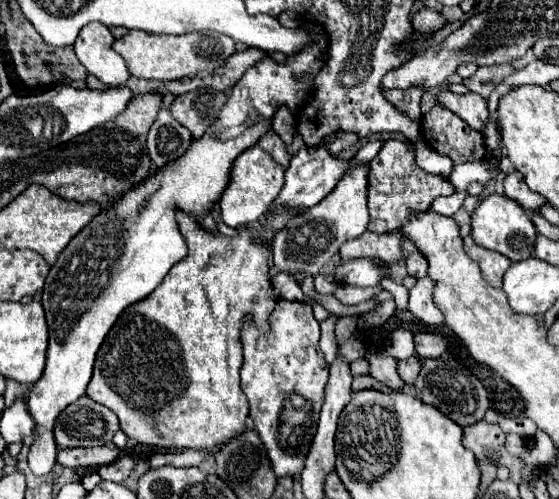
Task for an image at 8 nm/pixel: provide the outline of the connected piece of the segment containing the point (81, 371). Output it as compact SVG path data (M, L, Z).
M304 23L303 27L308 29L311 33L311 36L315 40L315 44L308 46L306 49L302 50L301 52L287 56L286 62L282 64L278 64L275 62L270 56L264 58L264 60L258 60L252 68L248 68L246 72L244 72L244 76L232 86L232 90L230 90L230 94L228 94L228 98L226 98L226 104L224 104L224 108L220 110L220 116L216 116L216 120L212 122L212 128L208 128L208 132L204 132L204 136L200 136L200 138L192 138L192 142L190 142L190 146L188 146L188 150L180 156L180 158L176 158L176 160L170 160L168 164L164 164L162 168L156 168L156 172L152 172L150 176L146 176L136 188L132 188L132 190L128 190L128 192L124 192L114 204L110 204L110 206L106 206L106 208L102 208L102 212L98 214L98 216L94 216L92 218L92 222L84 228L84 230L80 230L80 234L78 236L74 236L74 240L60 252L60 256L58 256L58 260L56 260L56 264L50 268L50 272L48 272L48 276L46 276L46 284L44 284L44 292L42 292L42 306L44 306L44 312L46 312L46 322L48 322L48 328L50 328L50 340L48 340L48 352L46 352L46 366L44 366L44 372L42 372L42 376L40 376L40 380L30 388L30 394L28 394L28 406L30 406L30 414L32 414L32 418L36 420L36 430L34 430L34 436L36 436L36 442L30 446L30 454L28 454L28 466L30 466L30 470L32 470L32 474L36 474L36 476L46 476L46 474L50 474L52 472L52 468L54 468L54 464L56 464L56 444L54 444L54 440L52 440L52 426L54 426L54 420L56 420L56 416L68 406L68 404L72 404L74 400L78 400L80 396L84 396L84 388L88 386L88 382L90 382L90 378L92 378L92 366L94 366L94 358L96 358L96 352L98 352L98 348L100 348L100 344L104 342L104 338L106 338L106 334L112 330L112 326L116 324L116 320L118 320L118 316L130 306L130 304L136 304L136 302L140 302L140 300L144 300L160 282L162 282L162 278L168 274L168 270L180 260L180 258L184 258L186 254L188 254L188 246L186 246L186 240L184 240L184 236L182 236L182 232L180 232L180 228L178 228L178 222L176 222L176 210L180 210L180 212L184 212L184 214L190 214L196 222L200 222L206 214L210 214L210 210L212 210L212 206L220 200L220 196L222 196L222 192L226 190L226 186L228 186L228 182L230 182L230 170L232 170L232 164L234 164L234 160L246 150L246 148L250 148L250 146L254 146L258 140L260 140L260 136L264 136L270 128L272 128L272 118L274 118L274 114L276 114L276 110L280 108L280 106L286 106L292 114L298 114L304 106L306 106L306 102L312 98L310 94L314 92L314 88L312 88L312 84L314 84L314 78L316 78L317 73L321 69L321 67L325 64L325 59L327 55L327 51L324 47L328 47L328 38L325 35L325 31L323 27L319 25L314 25L312 23Z

